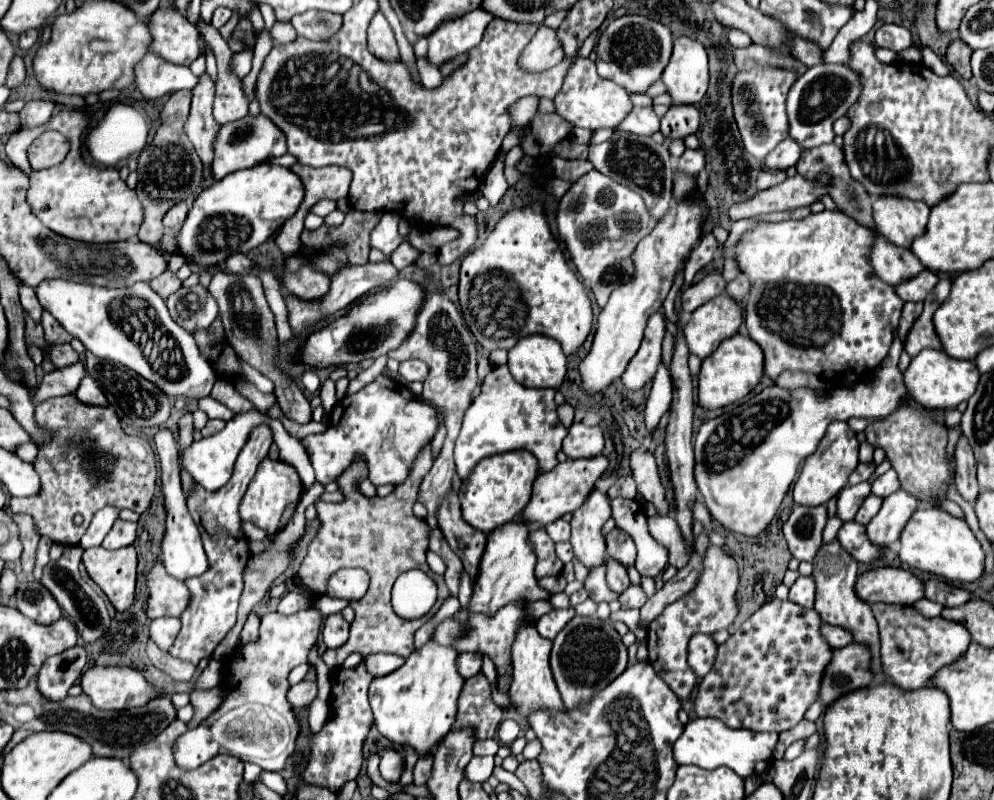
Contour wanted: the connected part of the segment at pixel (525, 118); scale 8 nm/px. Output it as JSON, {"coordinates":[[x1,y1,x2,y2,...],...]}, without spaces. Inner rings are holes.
{"coordinates":[[524,96,514,106,510,106,508,112,510,112,510,118,512,118,512,128,526,126,538,110,538,102,540,102,538,96]]}

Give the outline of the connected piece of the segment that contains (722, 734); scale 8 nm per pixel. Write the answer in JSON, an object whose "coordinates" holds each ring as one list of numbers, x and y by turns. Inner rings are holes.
{"coordinates":[[696,718,684,726,682,736,674,742,674,760,678,764,694,764,704,770,726,766,738,776,760,776,772,762,772,750,778,734,752,734,750,730,734,730,716,718]]}

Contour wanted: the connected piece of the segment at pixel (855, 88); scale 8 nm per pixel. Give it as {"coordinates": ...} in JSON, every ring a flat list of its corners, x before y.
{"coordinates":[[818,64,808,68,792,86,788,94,788,118,790,118,790,136,800,142,804,148,816,148,830,144,834,140,832,124,834,120,846,116,846,112,856,104,862,84,860,74,844,64]]}

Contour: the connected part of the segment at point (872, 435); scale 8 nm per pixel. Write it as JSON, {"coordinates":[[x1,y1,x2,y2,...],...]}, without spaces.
{"coordinates":[[892,414,892,418,886,418,882,422,870,424,866,430,866,440,876,448,882,448,892,462,892,468,898,472,898,478,902,482,902,488,910,494,914,494,918,500,930,500,932,504,944,496,944,488,948,484,950,476,950,462,946,458,946,442,948,434,946,428,940,426,928,426,928,422,920,422,916,414]]}

